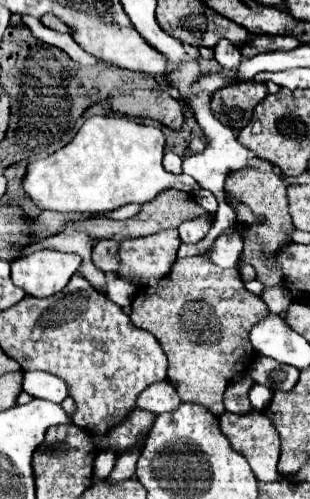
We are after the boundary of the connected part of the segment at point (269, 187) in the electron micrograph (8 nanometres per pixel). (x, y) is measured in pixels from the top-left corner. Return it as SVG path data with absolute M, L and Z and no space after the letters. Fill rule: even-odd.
M252 157L246 169L232 171L228 173L226 179L226 193L230 197L236 197L244 205L248 205L256 215L264 219L260 225L240 225L244 231L244 253L242 253L242 263L248 263L256 269L256 279L262 281L264 285L282 285L280 279L280 269L274 269L268 265L268 257L272 257L282 245L290 243L286 237L286 231L292 231L294 225L288 221L288 201L286 201L286 185L278 173L274 173L274 165Z

